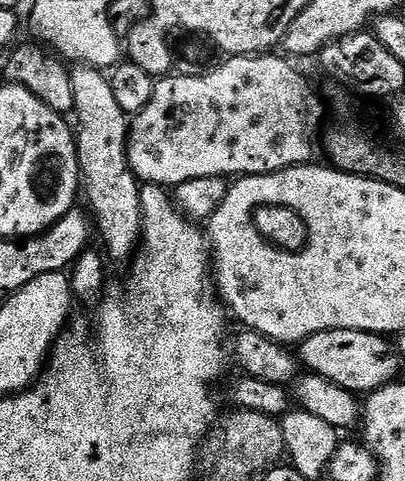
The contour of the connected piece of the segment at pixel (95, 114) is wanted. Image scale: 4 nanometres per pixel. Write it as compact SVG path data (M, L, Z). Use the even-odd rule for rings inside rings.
M80 65L71 70L73 80L73 133L75 147L77 148L77 160L79 161L79 177L81 190L87 194L87 202L91 205L90 213L93 215L93 226L103 237L102 249L106 257L115 262L130 263L135 257L143 236L143 195L141 183L131 171L131 165L127 159L127 136L129 133L129 116L121 112L117 105L117 99L113 96L113 88L108 75L102 69L94 69L88 65Z

